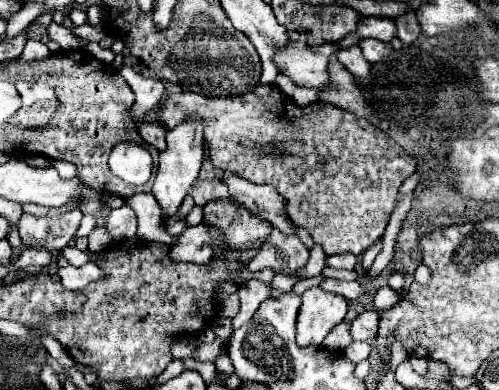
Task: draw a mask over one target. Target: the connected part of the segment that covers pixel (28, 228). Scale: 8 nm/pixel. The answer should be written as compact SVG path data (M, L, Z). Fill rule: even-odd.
M81 210L67 212L65 216L61 216L57 220L35 218L35 216L23 214L19 220L19 236L23 240L23 246L59 252L61 248L67 246L67 242L77 232L81 216L83 216Z

